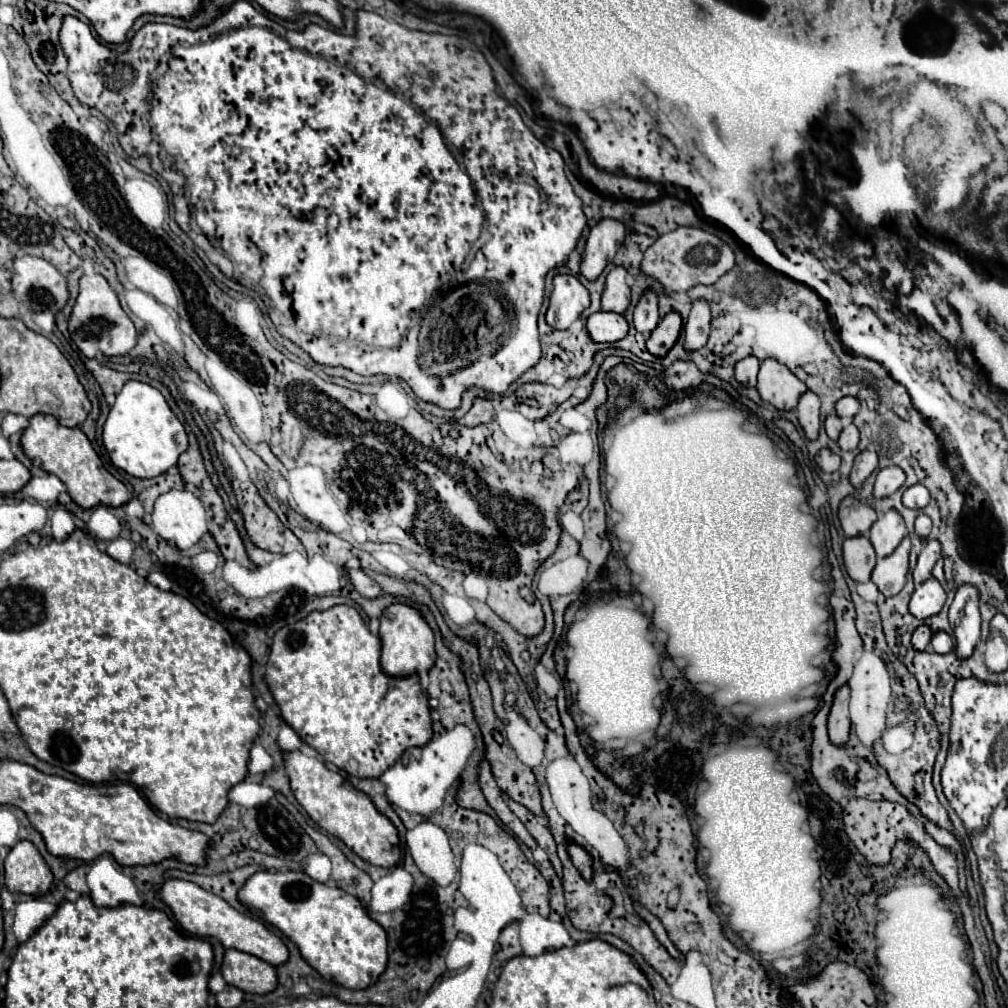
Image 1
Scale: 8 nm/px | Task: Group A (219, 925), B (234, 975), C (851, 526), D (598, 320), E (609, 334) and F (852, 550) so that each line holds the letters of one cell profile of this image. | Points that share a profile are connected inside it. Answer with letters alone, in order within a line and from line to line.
A
B
C
D E
F

